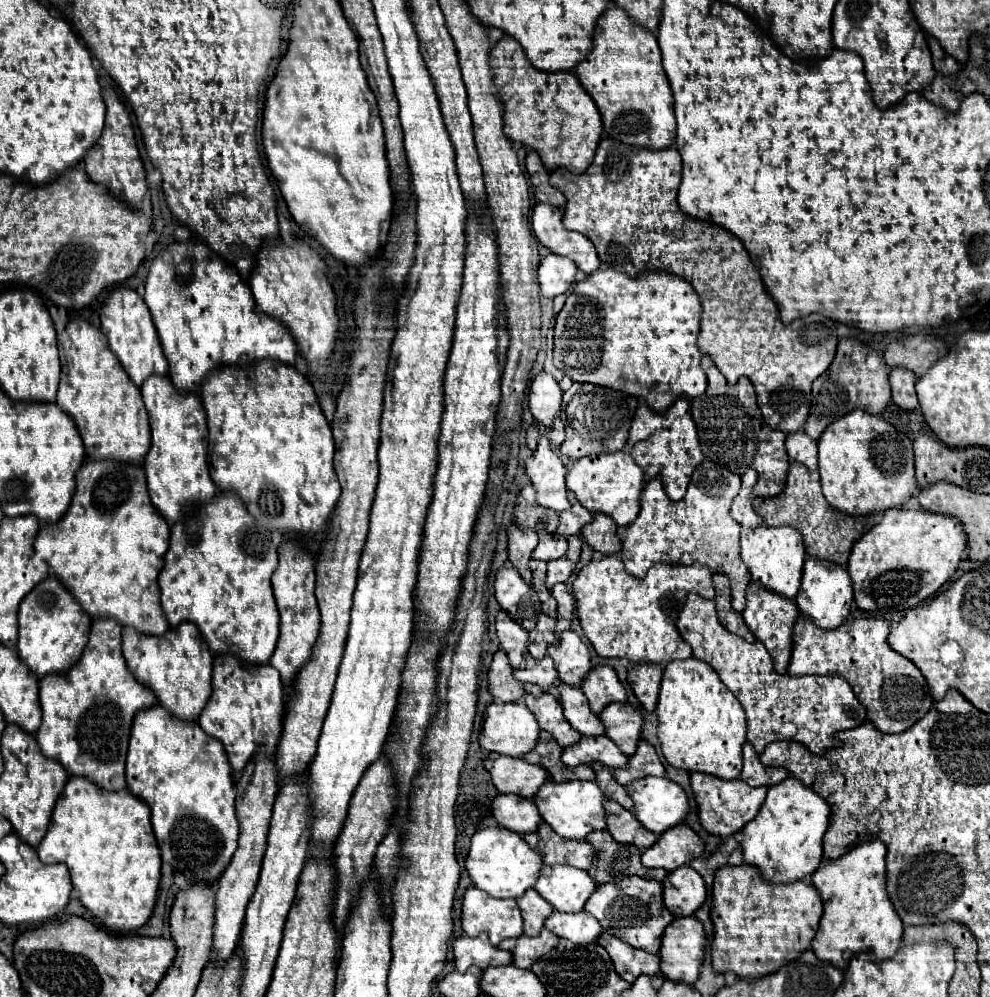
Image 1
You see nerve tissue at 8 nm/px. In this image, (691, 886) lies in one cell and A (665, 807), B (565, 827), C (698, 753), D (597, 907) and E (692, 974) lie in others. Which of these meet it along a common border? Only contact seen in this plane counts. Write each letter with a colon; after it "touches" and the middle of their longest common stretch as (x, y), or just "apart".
A: apart
B: apart
C: apart
D: touches (664, 903)
E: touches (684, 916)

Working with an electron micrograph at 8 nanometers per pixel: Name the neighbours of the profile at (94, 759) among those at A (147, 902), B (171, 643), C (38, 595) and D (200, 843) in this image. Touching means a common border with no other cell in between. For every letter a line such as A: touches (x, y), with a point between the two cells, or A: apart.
A: touches (95, 784)
B: touches (132, 673)
C: touches (75, 662)
D: touches (128, 743)

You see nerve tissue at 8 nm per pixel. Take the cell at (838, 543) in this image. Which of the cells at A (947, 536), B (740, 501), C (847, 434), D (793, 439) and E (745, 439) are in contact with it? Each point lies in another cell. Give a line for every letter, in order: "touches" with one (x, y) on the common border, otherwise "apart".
A: touches (858, 539)
B: touches (756, 511)
C: touches (837, 508)
D: touches (804, 465)
E: touches (782, 489)

